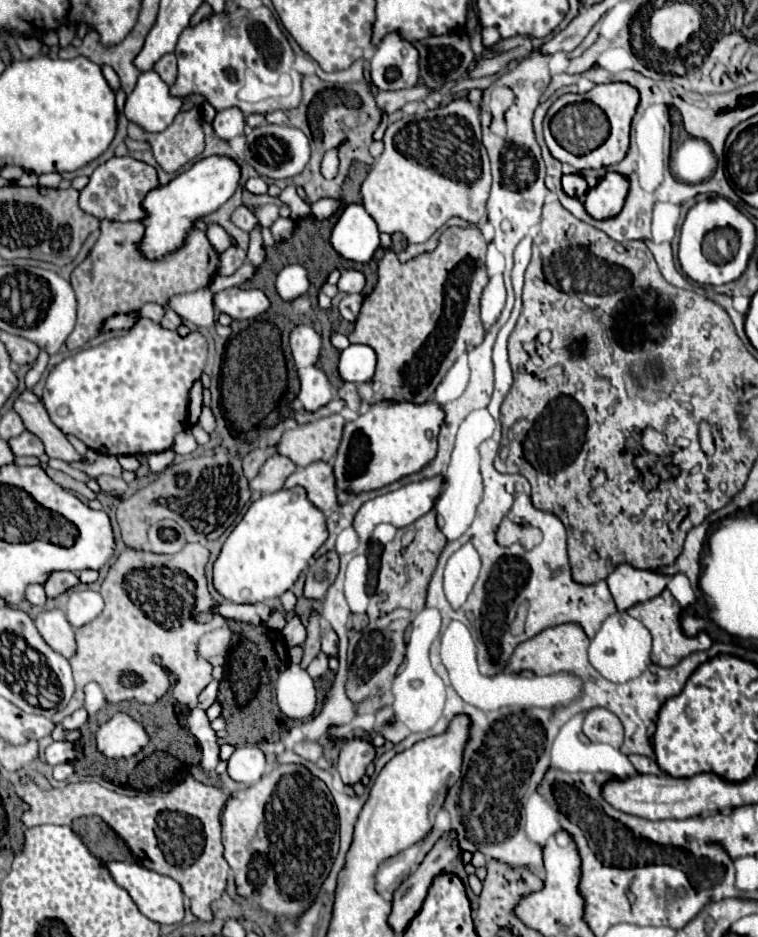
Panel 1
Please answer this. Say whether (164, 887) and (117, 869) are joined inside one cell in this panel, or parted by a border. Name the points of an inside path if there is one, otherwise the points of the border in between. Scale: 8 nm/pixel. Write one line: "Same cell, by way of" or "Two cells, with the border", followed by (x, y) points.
Same cell, by way of (163, 889), (135, 874)

